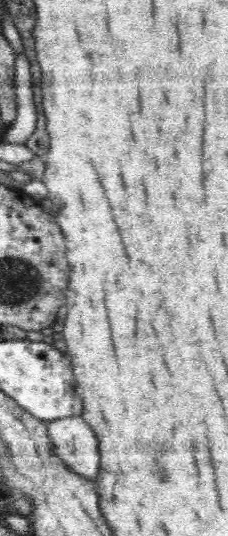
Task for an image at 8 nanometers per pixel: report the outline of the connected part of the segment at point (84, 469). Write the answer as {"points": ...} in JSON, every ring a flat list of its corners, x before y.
{"points":[[79,415,46,423,48,436,55,444,55,455,73,472,95,480,101,460,99,439,93,429]]}

